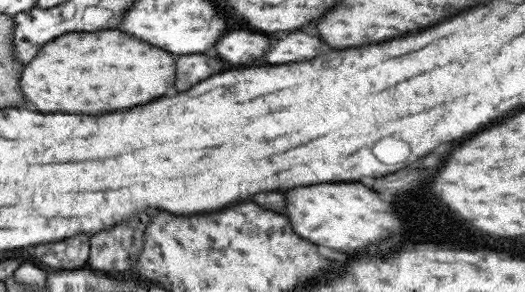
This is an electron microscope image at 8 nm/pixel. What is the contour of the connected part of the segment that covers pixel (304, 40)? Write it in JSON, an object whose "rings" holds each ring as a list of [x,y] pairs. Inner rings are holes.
{"rings":[[[291,32],[285,38],[279,38],[273,42],[273,48],[263,58],[265,64],[289,64],[289,62],[303,62],[309,58],[315,58],[321,50],[323,42],[315,36],[309,36],[305,32]]]}

